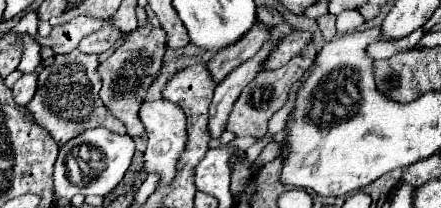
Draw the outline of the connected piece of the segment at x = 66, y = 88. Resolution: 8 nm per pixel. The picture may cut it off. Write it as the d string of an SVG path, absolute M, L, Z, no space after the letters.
M75 49L65 55L55 55L55 63L39 73L37 91L33 99L27 103L27 109L31 111L35 123L47 129L47 133L51 133L55 143L63 145L71 137L83 133L83 129L91 129L95 125L103 125L115 133L125 133L123 123L115 119L99 99L101 75L97 67L99 55L87 55Z

